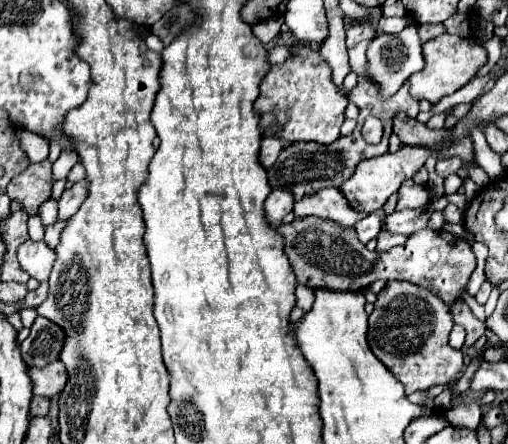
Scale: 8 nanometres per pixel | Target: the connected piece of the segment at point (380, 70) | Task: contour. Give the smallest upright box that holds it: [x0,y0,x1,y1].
[365,29,425,99]

